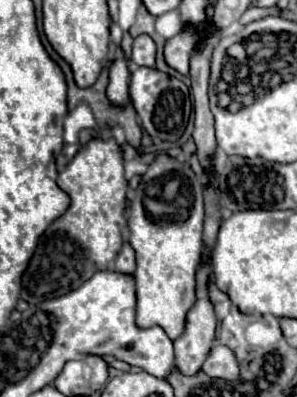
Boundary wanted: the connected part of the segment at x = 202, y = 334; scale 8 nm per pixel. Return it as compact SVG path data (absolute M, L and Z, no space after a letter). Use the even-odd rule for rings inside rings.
M202 260L196 270L196 302L186 314L186 328L182 336L174 342L176 366L182 368L182 372L198 372L206 360L206 352L210 352L216 342L216 314L208 296L210 272L210 262Z

